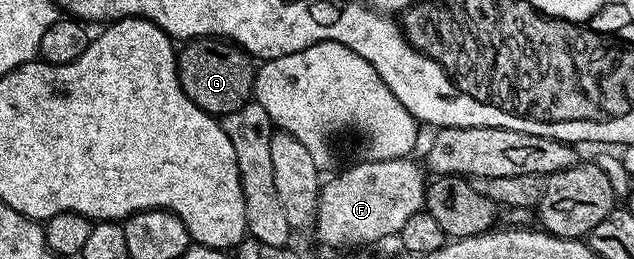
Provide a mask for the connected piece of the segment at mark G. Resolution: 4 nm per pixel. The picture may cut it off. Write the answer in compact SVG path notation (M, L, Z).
M201 38L187 41L179 49L176 65L178 82L182 82L186 98L190 98L194 106L212 116L223 118L234 114L234 110L246 106L253 99L256 91L257 65L253 57L230 40Z

